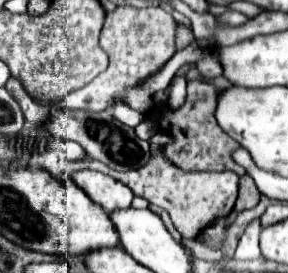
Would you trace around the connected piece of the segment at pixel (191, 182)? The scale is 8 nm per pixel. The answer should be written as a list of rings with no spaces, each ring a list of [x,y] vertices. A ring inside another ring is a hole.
[[[150,144],[150,160],[146,162],[146,166],[140,166],[136,170],[128,170],[128,172],[116,172],[112,168],[108,168],[106,164],[88,158],[86,162],[74,162],[72,170],[98,170],[102,174],[112,176],[114,180],[120,180],[122,184],[126,184],[136,196],[146,198],[150,204],[164,208],[176,230],[182,234],[182,238],[186,240],[194,240],[196,234],[200,230],[204,230],[208,224],[216,222],[218,218],[224,218],[232,212],[236,196],[238,196],[238,176],[234,172],[184,172],[178,170],[178,166],[166,162],[162,150],[158,144]]]

